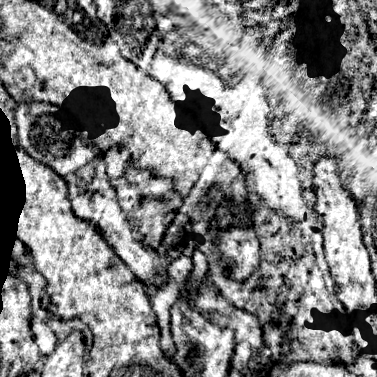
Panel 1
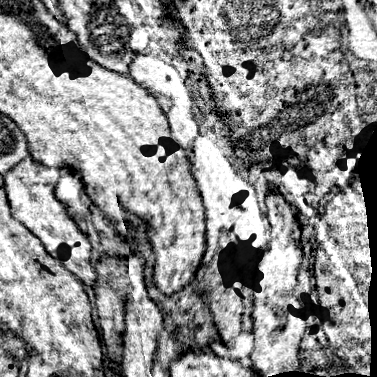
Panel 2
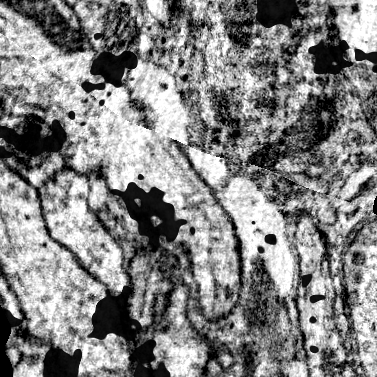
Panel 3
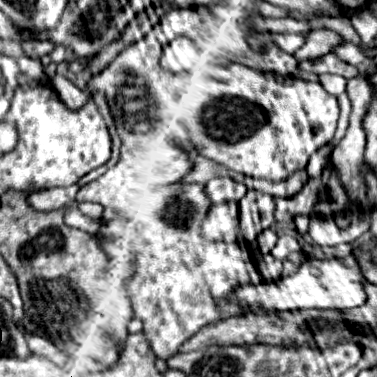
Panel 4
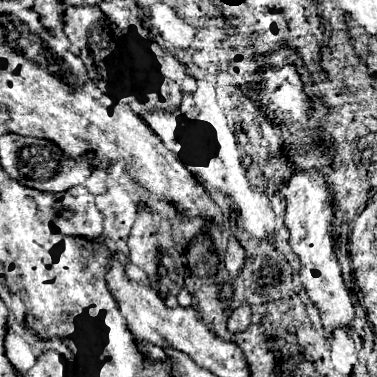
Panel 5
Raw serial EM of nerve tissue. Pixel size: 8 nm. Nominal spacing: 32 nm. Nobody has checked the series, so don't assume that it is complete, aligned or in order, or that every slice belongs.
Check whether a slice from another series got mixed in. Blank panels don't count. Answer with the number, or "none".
4

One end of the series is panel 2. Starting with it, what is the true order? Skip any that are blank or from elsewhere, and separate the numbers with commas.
2, 3, 1, 5

